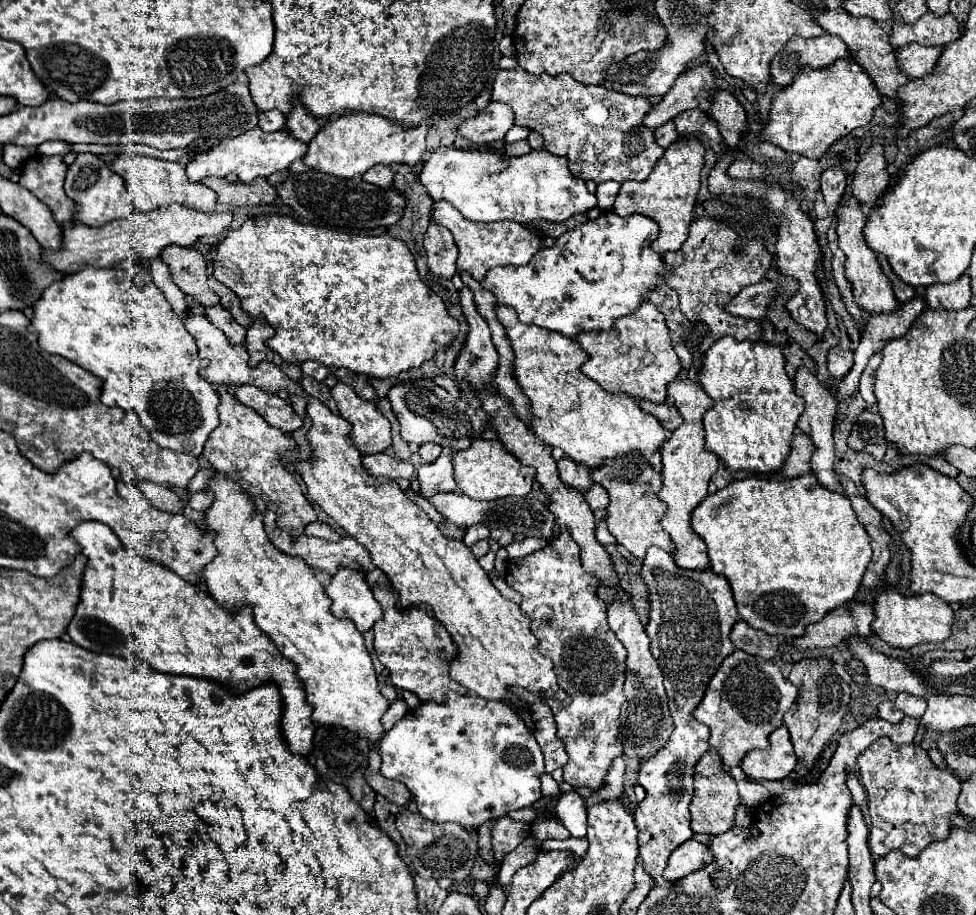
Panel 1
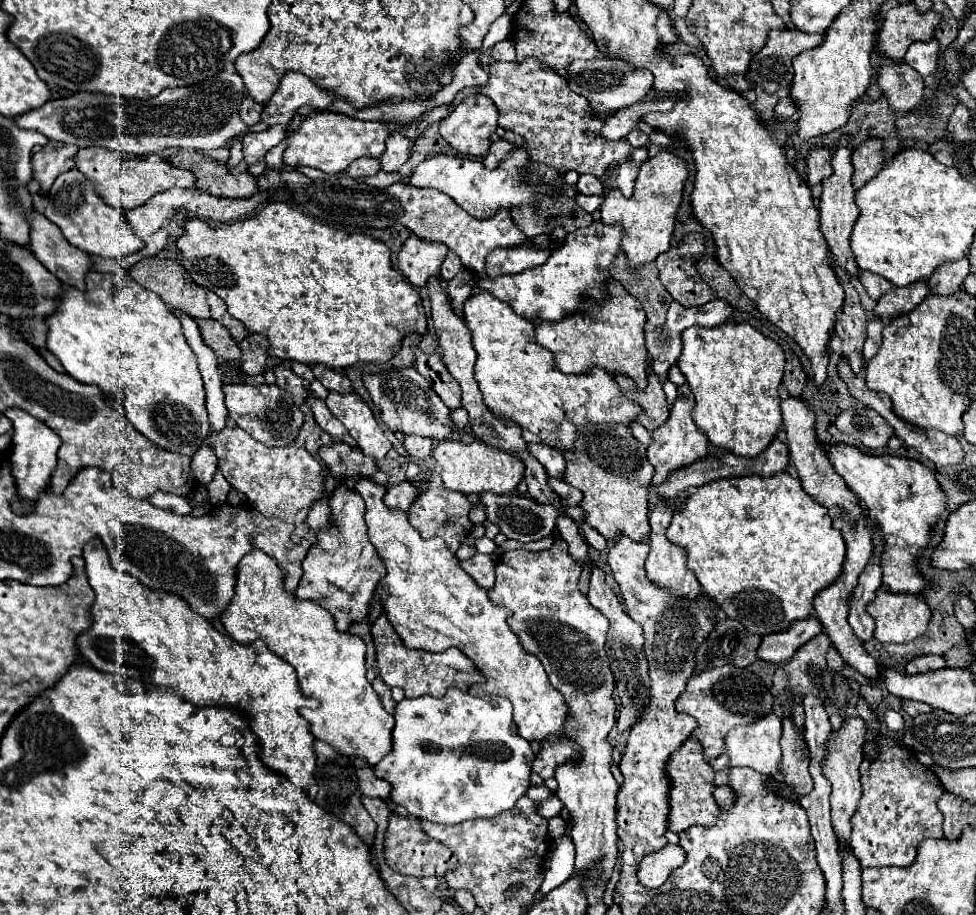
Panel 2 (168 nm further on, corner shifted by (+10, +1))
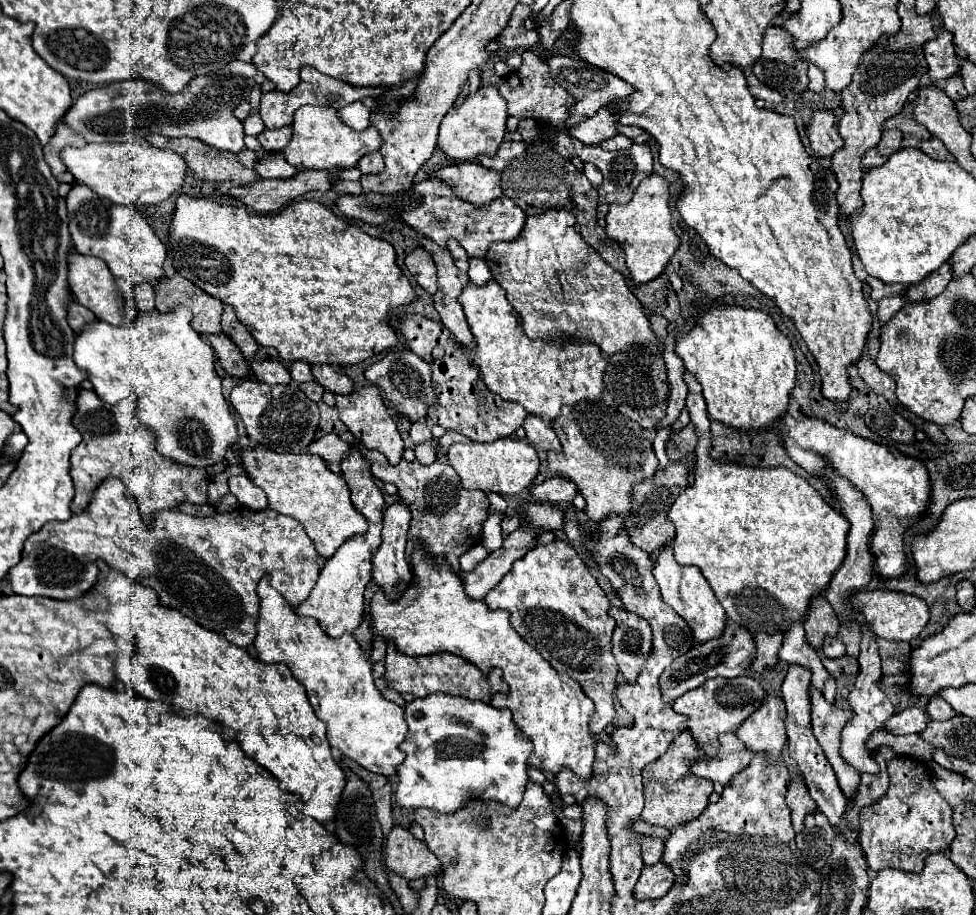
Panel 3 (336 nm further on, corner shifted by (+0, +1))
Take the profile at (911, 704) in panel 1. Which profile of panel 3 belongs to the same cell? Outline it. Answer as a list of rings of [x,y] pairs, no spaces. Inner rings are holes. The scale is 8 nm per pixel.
[[[931,697],[925,711],[927,711],[927,715],[929,715],[933,721],[947,721],[947,719],[951,719],[951,717],[957,715],[957,713],[953,711],[953,707],[951,707],[945,699],[941,699],[941,697]]]

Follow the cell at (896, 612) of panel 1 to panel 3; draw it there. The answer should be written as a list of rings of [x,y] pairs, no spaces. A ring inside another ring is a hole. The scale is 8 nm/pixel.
[[[889,589],[859,591],[851,597],[851,603],[863,615],[867,627],[877,637],[889,639],[889,641],[911,641],[923,631],[923,627],[929,621],[927,603],[915,595],[909,595],[909,593],[899,593],[899,591],[889,591]]]

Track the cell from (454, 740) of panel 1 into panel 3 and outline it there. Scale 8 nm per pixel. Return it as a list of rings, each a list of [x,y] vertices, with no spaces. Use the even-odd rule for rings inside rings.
[[[431,693],[423,699],[413,699],[411,703],[405,705],[405,723],[409,727],[409,733],[407,733],[407,739],[401,743],[401,749],[403,753],[407,755],[405,761],[399,765],[399,773],[397,773],[397,789],[395,789],[395,797],[397,797],[397,803],[401,807],[411,807],[411,809],[417,809],[417,807],[429,807],[429,809],[435,809],[435,811],[441,811],[441,813],[455,813],[457,809],[461,809],[465,805],[467,799],[471,797],[479,797],[479,799],[493,799],[493,801],[501,801],[509,807],[517,807],[523,799],[523,791],[525,791],[525,783],[529,781],[527,777],[527,757],[531,755],[533,751],[533,745],[531,741],[527,741],[527,737],[523,733],[519,733],[519,729],[515,727],[513,719],[511,719],[511,713],[507,709],[495,709],[493,705],[487,705],[483,701],[469,701],[469,699],[463,699],[463,697],[453,697],[453,695],[445,695],[445,693]]]

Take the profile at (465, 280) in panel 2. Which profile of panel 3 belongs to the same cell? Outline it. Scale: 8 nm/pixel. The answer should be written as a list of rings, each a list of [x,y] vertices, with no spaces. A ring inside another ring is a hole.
[[[481,257],[469,259],[469,273],[467,275],[473,285],[485,285],[487,281],[491,281],[491,271],[487,267],[487,261]]]

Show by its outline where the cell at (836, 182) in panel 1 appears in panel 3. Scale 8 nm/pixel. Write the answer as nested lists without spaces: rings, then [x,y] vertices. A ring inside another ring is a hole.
[[[831,109],[813,111],[813,117],[807,125],[807,137],[811,149],[819,157],[831,157],[843,145],[843,139],[837,131],[837,117]]]

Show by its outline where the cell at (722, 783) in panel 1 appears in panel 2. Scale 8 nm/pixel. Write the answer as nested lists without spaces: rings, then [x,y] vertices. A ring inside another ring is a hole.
[[[687,739],[679,751],[673,753],[673,757],[667,763],[667,775],[671,779],[671,815],[669,815],[669,829],[675,833],[685,831],[691,825],[715,825],[719,815],[719,805],[713,799],[715,791],[715,771],[713,767],[703,759],[703,749],[697,739]]]

